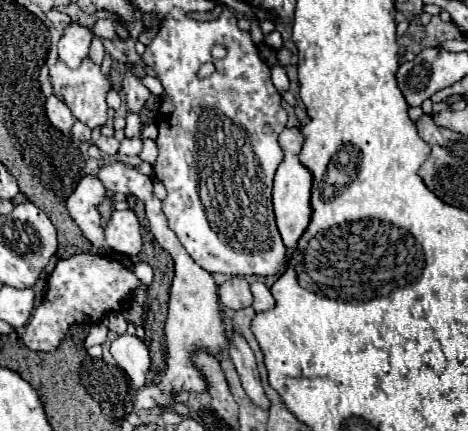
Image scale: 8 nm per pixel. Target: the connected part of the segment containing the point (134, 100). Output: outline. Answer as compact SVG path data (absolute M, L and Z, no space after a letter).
M126 65L126 75L124 75L122 87L124 87L128 111L140 111L142 105L146 103L146 99L150 97L150 91L142 83L142 77L134 73L134 67L132 65Z

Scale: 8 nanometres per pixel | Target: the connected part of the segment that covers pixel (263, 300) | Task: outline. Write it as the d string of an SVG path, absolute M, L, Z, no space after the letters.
M254 281L254 283L250 283L250 289L252 289L252 293L254 293L252 309L254 309L256 313L268 311L268 309L272 309L272 307L276 305L276 301L274 301L270 289L268 289L262 281Z

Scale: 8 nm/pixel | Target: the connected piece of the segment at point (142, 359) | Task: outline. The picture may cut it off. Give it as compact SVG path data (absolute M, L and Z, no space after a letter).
M126 333L112 341L110 345L112 357L116 363L128 373L128 377L134 381L136 387L144 387L148 383L148 371L150 371L150 355L148 347L134 335Z

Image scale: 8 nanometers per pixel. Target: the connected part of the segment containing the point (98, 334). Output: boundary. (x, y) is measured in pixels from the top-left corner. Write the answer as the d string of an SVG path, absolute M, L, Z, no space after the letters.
M96 323L96 325L92 325L92 329L86 337L86 347L102 345L106 339L108 339L108 327L104 323Z

